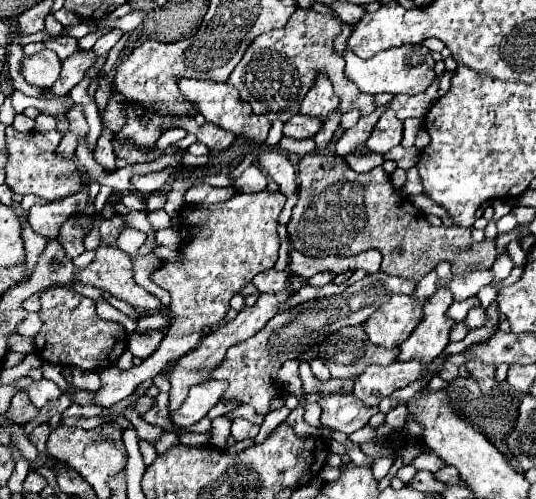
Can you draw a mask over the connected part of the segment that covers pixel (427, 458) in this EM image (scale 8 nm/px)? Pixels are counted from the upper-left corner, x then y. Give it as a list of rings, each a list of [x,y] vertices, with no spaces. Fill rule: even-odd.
[[[421,453],[421,455],[417,455],[413,461],[411,461],[411,465],[417,469],[417,471],[421,471],[421,469],[425,469],[425,471],[437,471],[437,469],[441,469],[441,459],[435,455],[435,453]]]

